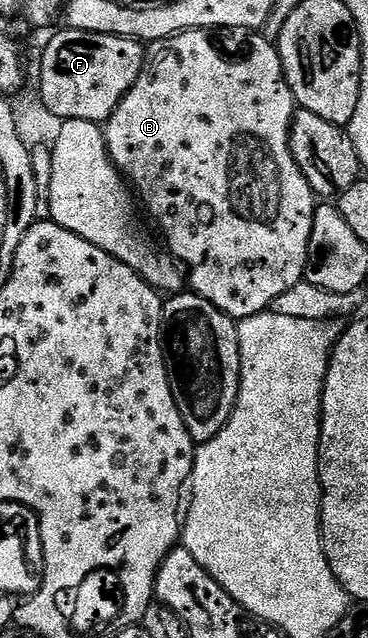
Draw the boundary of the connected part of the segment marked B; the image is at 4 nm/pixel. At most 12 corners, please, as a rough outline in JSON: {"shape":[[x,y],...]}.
{"shape":[[147,47],[106,123],[191,289],[305,281],[318,195],[279,49]]}

